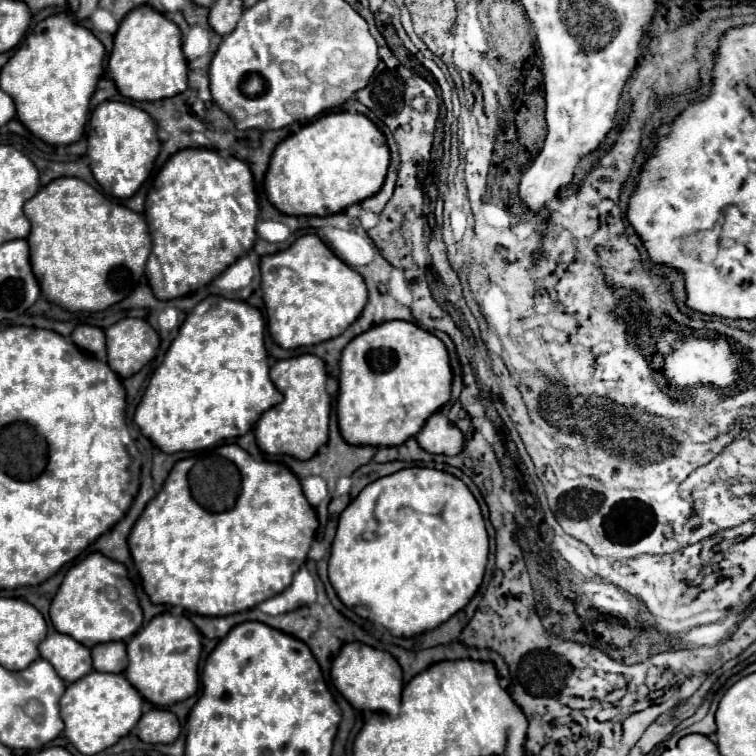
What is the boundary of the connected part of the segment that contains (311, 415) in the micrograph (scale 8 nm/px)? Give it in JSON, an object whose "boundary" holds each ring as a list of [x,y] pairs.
{"boundary":[[[301,354],[287,360],[277,360],[271,366],[271,380],[283,394],[283,402],[275,408],[269,408],[259,418],[255,426],[257,446],[267,454],[289,454],[299,460],[309,460],[319,450],[319,446],[327,442],[331,398],[325,390],[325,364],[315,354]]]}

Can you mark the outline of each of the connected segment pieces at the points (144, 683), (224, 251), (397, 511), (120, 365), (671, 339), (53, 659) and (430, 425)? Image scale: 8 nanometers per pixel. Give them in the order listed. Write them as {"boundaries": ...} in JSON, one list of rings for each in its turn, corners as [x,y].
{"boundaries":[[[[159,614],[145,624],[127,642],[129,666],[125,670],[127,680],[155,706],[171,706],[187,700],[199,688],[199,656],[201,656],[201,634],[195,624],[179,614]]],[[[183,148],[175,152],[159,170],[153,180],[153,190],[145,200],[145,220],[153,238],[153,250],[147,260],[145,274],[149,286],[159,300],[173,300],[195,292],[209,284],[239,256],[247,254],[255,240],[255,224],[258,222],[259,204],[253,186],[253,174],[249,166],[235,156],[221,156],[209,148]]],[[[413,466],[367,484],[341,512],[329,556],[329,580],[341,602],[361,618],[383,626],[393,636],[409,638],[437,628],[465,608],[483,580],[487,552],[485,520],[465,482],[443,470]]],[[[123,318],[105,330],[107,364],[121,378],[137,374],[153,360],[159,346],[157,332],[141,318]]],[[[663,330],[663,334],[657,338],[657,350],[665,356],[663,372],[669,380],[669,384],[677,386],[695,386],[695,384],[713,384],[713,386],[731,386],[739,380],[737,364],[741,360],[741,354],[731,350],[731,344],[725,338],[707,340],[707,338],[683,338],[677,332]]],[[[51,632],[41,644],[39,644],[41,658],[49,660],[57,674],[69,684],[79,678],[83,678],[87,672],[93,672],[91,664],[91,652],[77,640],[73,640],[67,634]]],[[[435,412],[427,418],[421,432],[415,436],[419,446],[431,454],[455,456],[463,448],[461,430],[441,412]]]]}

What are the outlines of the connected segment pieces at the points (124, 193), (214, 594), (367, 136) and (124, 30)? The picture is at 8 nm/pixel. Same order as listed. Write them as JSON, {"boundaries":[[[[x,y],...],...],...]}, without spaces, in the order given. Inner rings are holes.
{"boundaries":[[[[103,102],[93,110],[89,126],[93,130],[89,134],[87,158],[95,180],[113,198],[125,200],[133,196],[149,176],[161,148],[153,118],[127,102]]],[[[221,444],[215,450],[217,454],[201,456],[197,462],[195,458],[179,460],[165,480],[163,490],[147,504],[129,536],[129,548],[151,602],[183,606],[201,616],[235,614],[281,594],[305,562],[315,530],[319,528],[313,506],[307,502],[297,476],[285,464],[255,459],[237,444]],[[193,464],[197,464],[197,502],[201,506],[191,498],[187,482]]],[[[329,112],[305,124],[279,144],[265,176],[269,202],[291,216],[329,216],[373,194],[385,182],[389,146],[377,126],[363,114]]],[[[139,6],[133,8],[115,32],[109,72],[119,92],[131,100],[163,100],[187,90],[187,58],[181,50],[181,30],[161,12]]]]}

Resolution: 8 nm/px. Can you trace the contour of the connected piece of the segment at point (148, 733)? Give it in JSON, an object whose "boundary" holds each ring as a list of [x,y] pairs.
{"boundary":[[[153,708],[147,714],[141,716],[139,724],[137,724],[137,736],[143,742],[163,742],[169,744],[173,742],[181,732],[179,720],[171,710],[165,708]]]}

